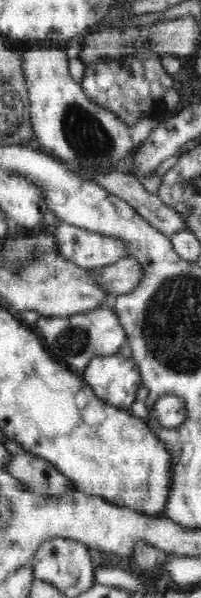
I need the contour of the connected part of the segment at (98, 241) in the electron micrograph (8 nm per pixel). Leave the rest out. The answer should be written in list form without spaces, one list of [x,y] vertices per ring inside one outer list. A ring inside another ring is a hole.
[[[57,223],[53,233],[58,238],[58,255],[80,268],[100,268],[118,259],[128,258],[124,240],[102,236],[74,225]]]

